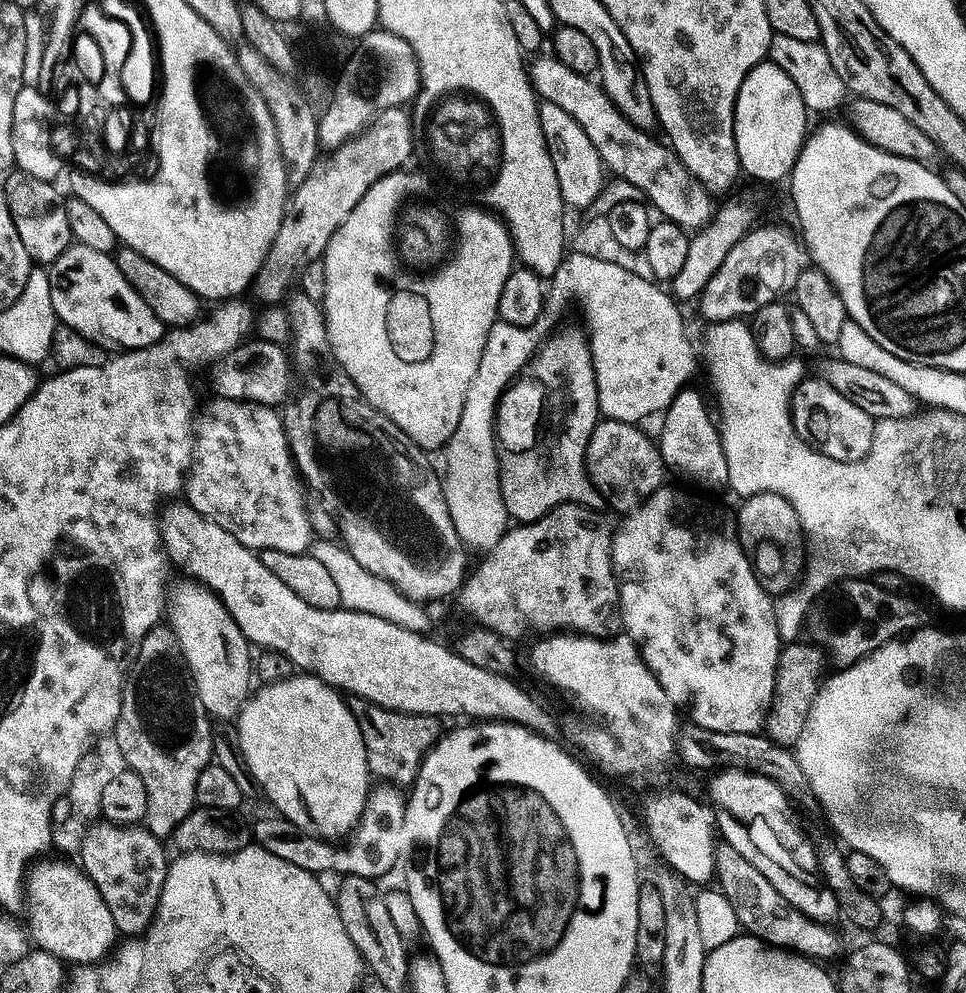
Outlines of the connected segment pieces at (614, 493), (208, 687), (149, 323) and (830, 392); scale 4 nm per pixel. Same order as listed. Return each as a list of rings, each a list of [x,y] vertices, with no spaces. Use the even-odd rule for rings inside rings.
[[[601,419],[597,424],[594,434],[588,443],[588,459],[586,467],[588,469],[588,477],[604,497],[605,505],[616,512],[624,512],[623,514],[631,514],[636,509],[641,508],[659,488],[665,487],[666,467],[663,460],[663,454],[660,451],[657,441],[648,437],[643,432],[643,427],[635,424],[623,424],[616,420]]]
[[[187,582],[175,585],[170,596],[166,616],[172,633],[178,638],[187,664],[187,675],[194,685],[194,693],[208,715],[220,720],[235,721],[250,699],[254,683],[254,655],[242,630],[230,630],[230,610],[216,593],[203,584]]]
[[[73,243],[47,271],[54,310],[59,323],[76,331],[82,338],[99,344],[107,350],[137,352],[154,346],[164,337],[166,325],[155,316],[154,311],[143,300],[142,294],[127,281],[126,275],[122,274],[122,270],[109,253],[90,250],[90,246],[85,244]]]
[[[821,378],[808,379],[801,379],[794,392],[794,427],[797,433],[811,441],[834,462],[857,464],[865,460],[874,446],[877,421],[826,381]]]

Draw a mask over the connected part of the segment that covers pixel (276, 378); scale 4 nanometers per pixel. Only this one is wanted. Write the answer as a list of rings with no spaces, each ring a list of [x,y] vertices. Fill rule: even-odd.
[[[261,340],[242,344],[230,355],[217,361],[211,367],[211,372],[210,384],[219,399],[246,401],[248,404],[275,408],[288,400],[286,398],[292,388],[292,378],[294,382],[294,364],[289,353],[279,344]]]

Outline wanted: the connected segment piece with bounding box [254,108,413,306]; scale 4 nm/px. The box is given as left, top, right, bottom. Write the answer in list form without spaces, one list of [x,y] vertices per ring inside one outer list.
[[[391,108],[381,112],[356,139],[335,149],[331,153],[332,161],[325,168],[324,165],[317,167],[316,171],[306,178],[306,182],[291,193],[280,233],[276,235],[254,285],[254,292],[257,292],[268,306],[279,305],[276,303],[289,295],[288,287],[291,286],[292,279],[297,279],[298,269],[302,264],[300,256],[315,257],[319,240],[332,240],[346,222],[346,218],[354,214],[358,202],[366,198],[369,190],[383,176],[390,176],[405,167],[404,163],[412,156],[413,120],[413,117],[408,117],[406,113],[404,108]]]

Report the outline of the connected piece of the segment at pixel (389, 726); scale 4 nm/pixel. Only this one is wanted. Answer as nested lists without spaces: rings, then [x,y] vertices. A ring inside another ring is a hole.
[[[353,699],[350,705],[362,730],[362,738],[366,742],[369,773],[375,779],[377,776],[377,781],[387,782],[393,786],[415,785],[424,759],[442,739],[441,721],[435,716],[391,712],[382,706],[371,704],[368,700]]]

